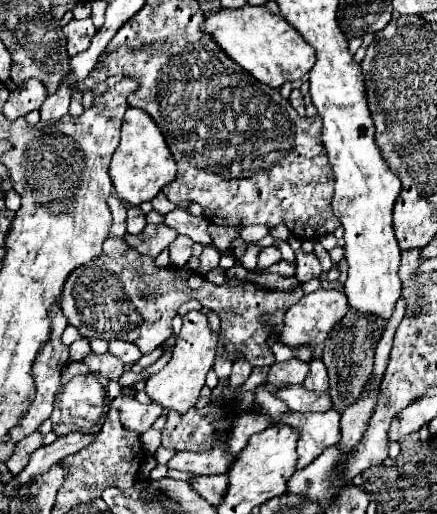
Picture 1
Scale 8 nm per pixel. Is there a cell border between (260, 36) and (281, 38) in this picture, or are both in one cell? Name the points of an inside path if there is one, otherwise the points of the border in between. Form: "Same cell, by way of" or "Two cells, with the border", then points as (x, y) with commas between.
Same cell, by way of (268, 31)

